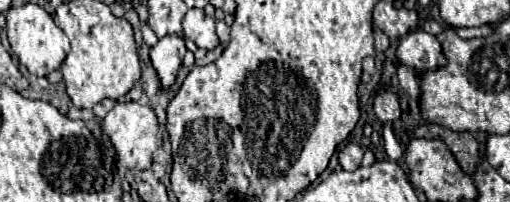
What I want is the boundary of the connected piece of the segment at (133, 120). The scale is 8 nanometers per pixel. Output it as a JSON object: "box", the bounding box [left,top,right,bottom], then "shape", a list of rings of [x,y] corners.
{"box":[103,102,159,170],"shape":[[[117,102],[117,106],[103,118],[103,130],[109,134],[119,162],[125,168],[147,170],[151,166],[151,156],[159,148],[159,124],[151,106],[141,106],[137,102]]]}

